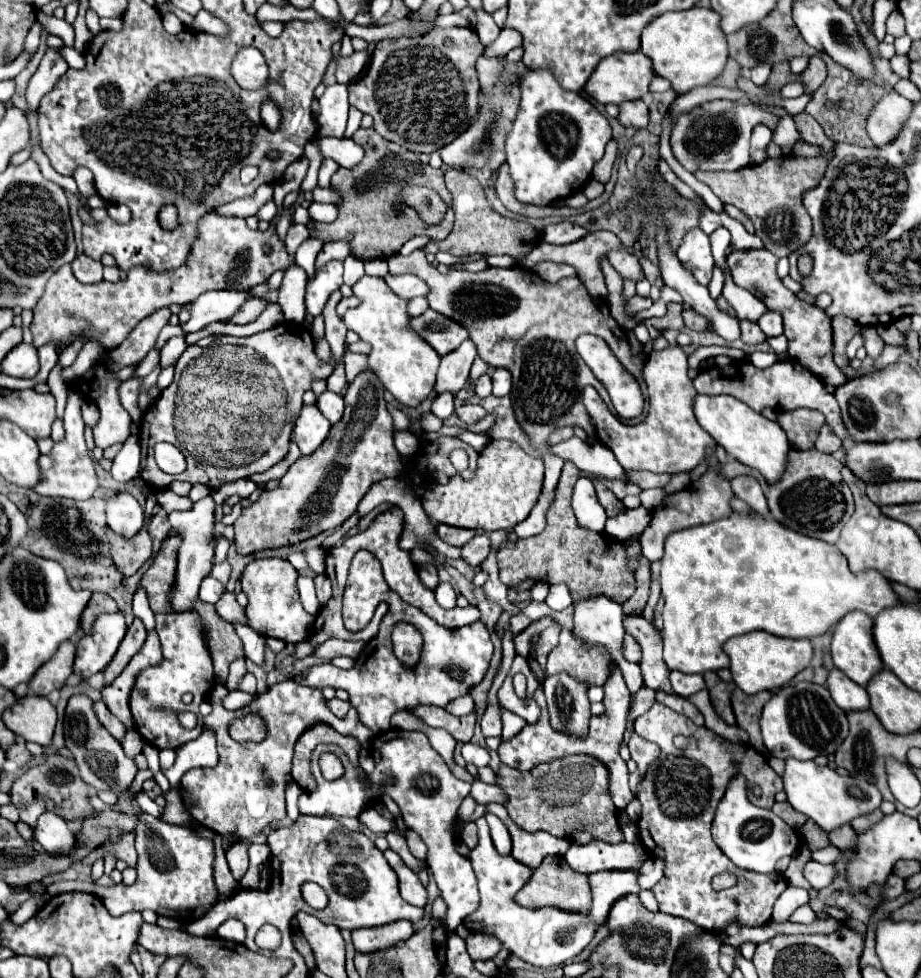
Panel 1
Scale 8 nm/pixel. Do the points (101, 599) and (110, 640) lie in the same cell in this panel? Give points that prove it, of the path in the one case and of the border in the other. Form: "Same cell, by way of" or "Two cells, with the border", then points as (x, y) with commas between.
Two cells, with the border (86, 634), (92, 631), (92, 626), (99, 615), (119, 611)

